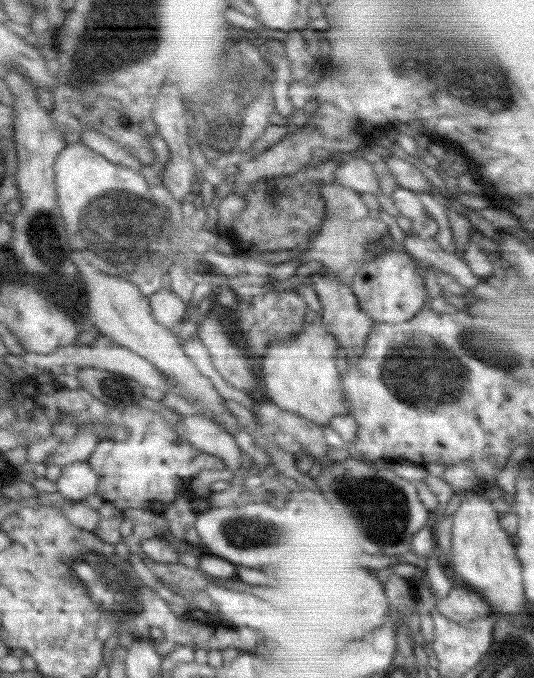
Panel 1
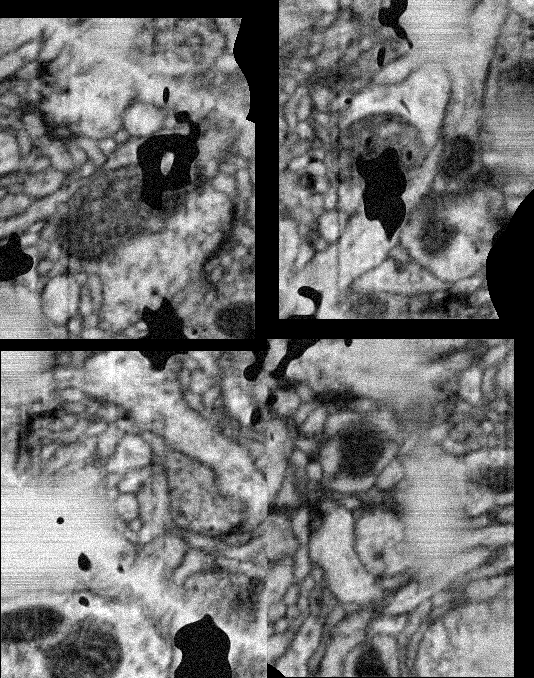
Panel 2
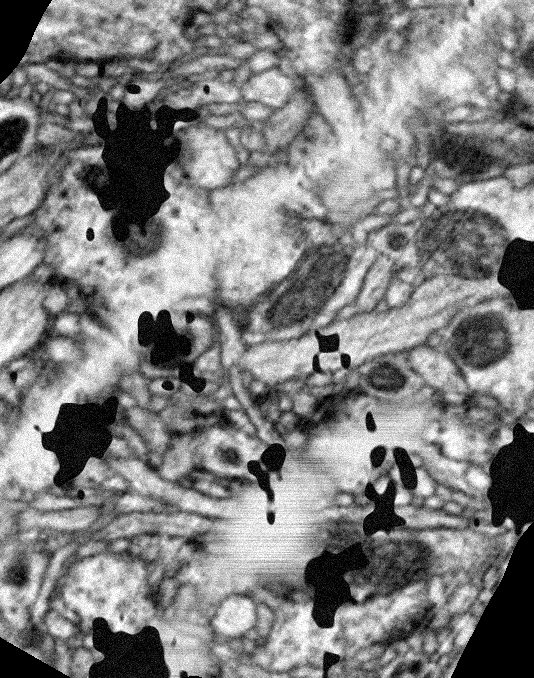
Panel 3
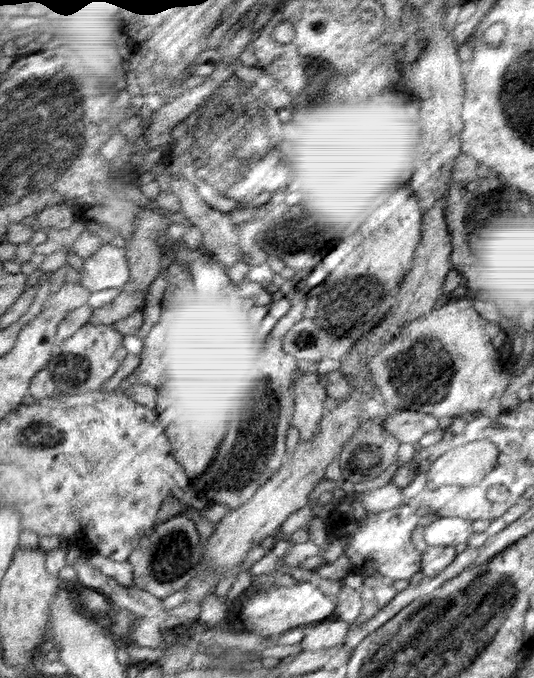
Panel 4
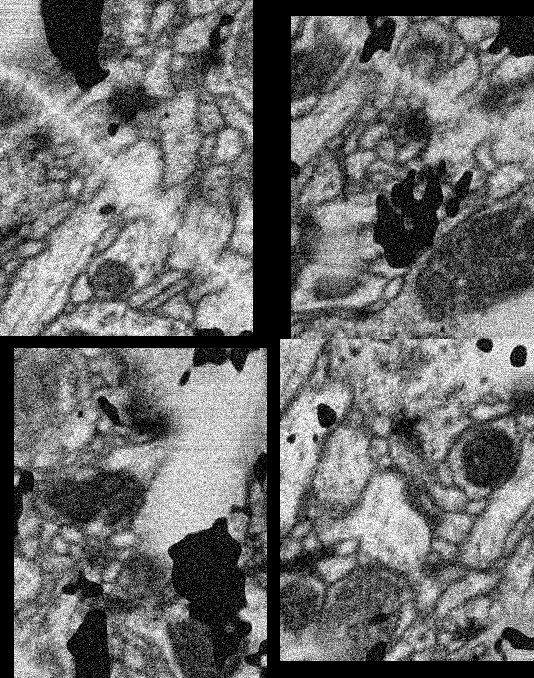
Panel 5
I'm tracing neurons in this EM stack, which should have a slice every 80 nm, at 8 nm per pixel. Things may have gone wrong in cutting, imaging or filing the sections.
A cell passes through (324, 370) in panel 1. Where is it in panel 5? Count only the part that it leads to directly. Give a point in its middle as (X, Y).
(233, 324)

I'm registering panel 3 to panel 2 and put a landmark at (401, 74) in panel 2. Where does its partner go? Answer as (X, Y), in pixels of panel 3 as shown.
(522, 183)

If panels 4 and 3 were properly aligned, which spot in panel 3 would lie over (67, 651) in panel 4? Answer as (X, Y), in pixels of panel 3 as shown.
(21, 382)

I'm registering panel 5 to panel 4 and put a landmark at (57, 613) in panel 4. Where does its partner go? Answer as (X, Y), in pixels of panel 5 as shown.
(373, 506)

